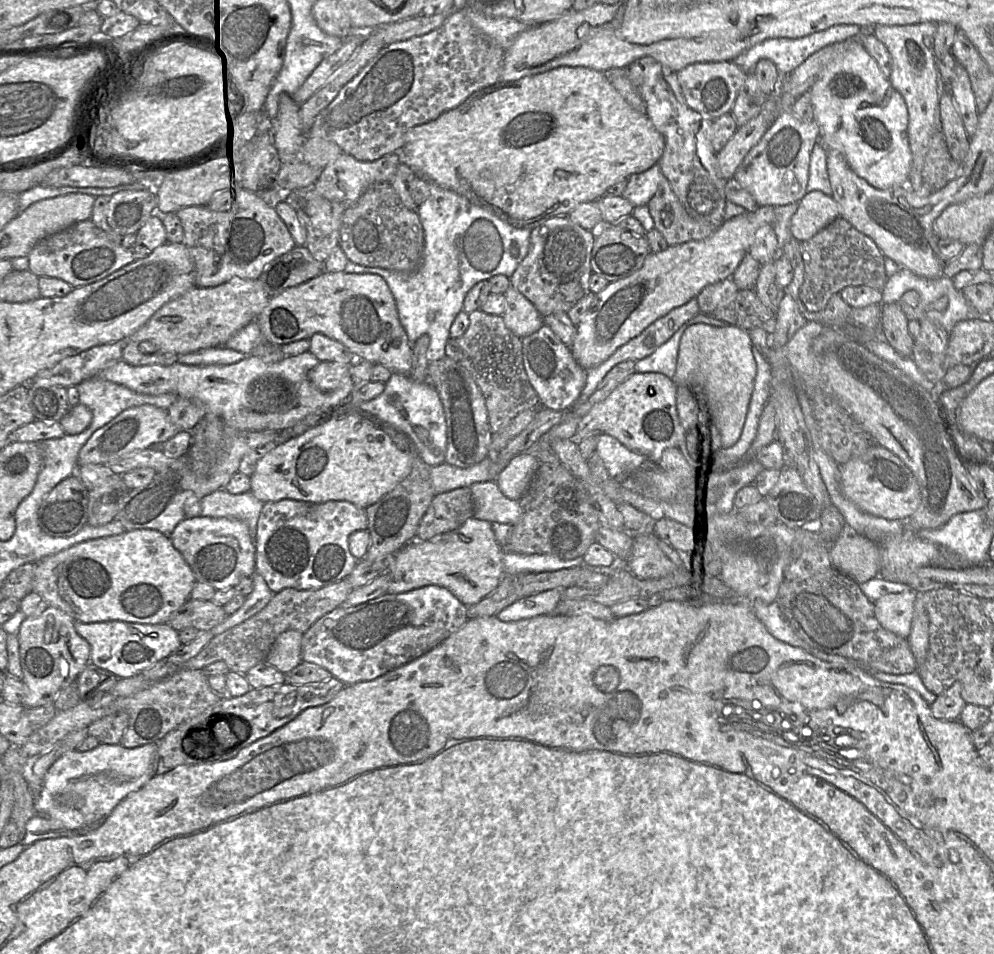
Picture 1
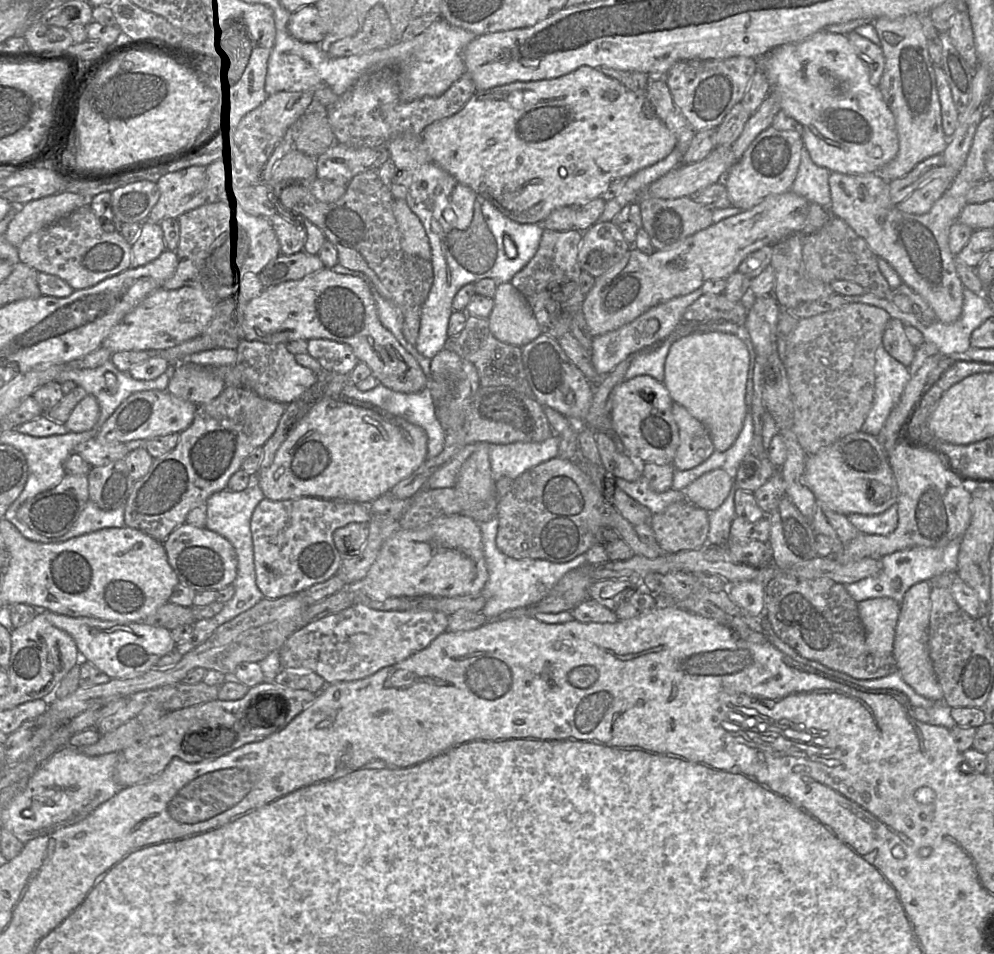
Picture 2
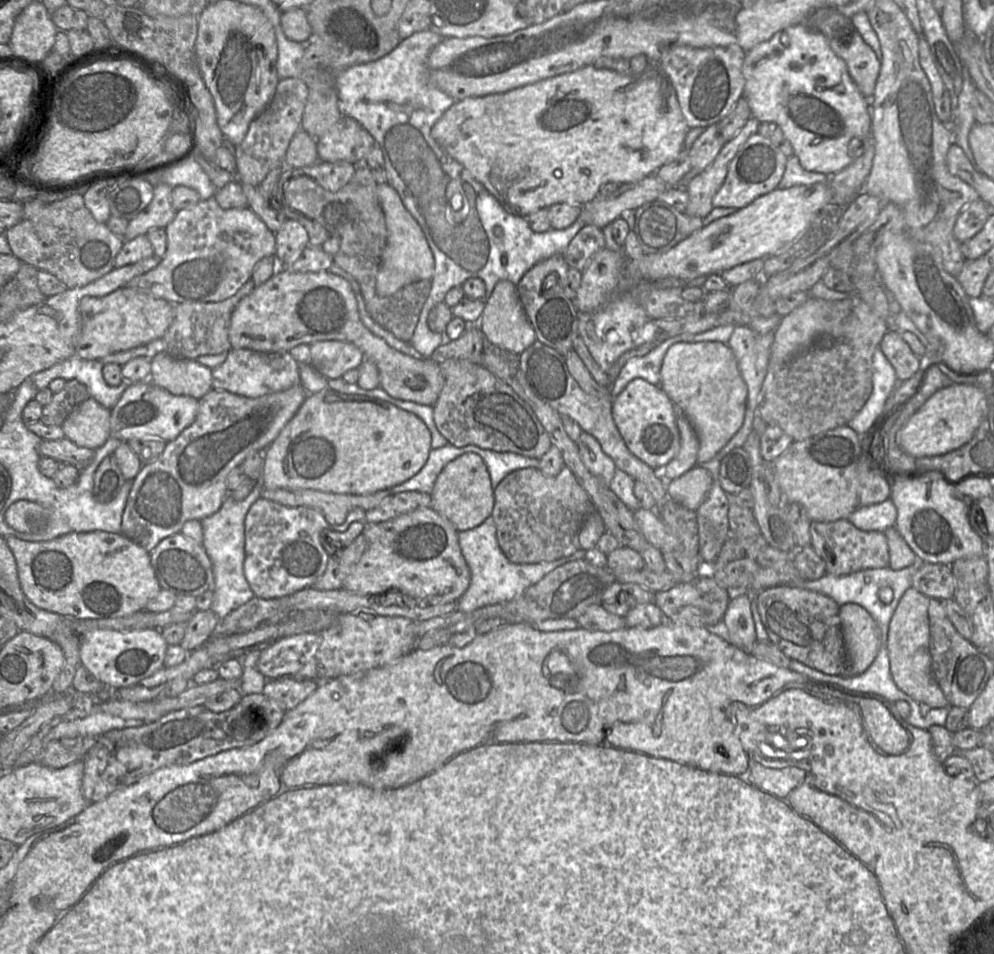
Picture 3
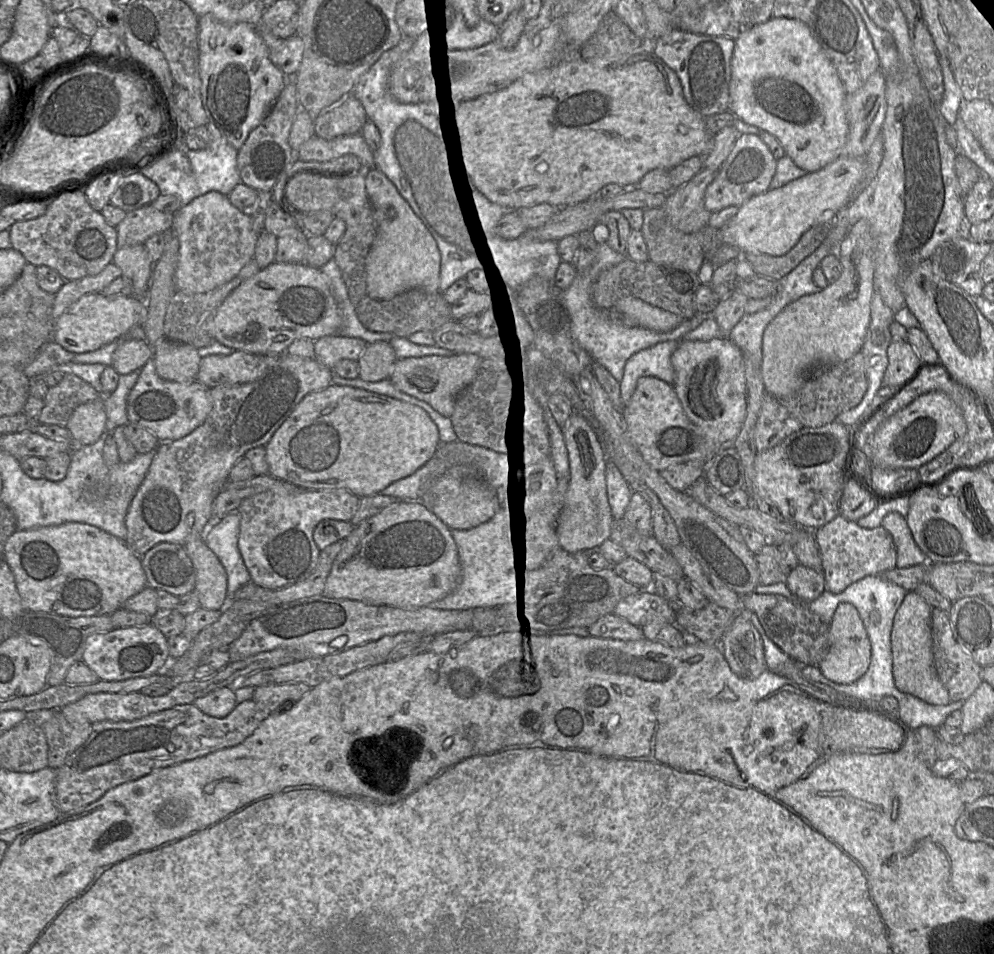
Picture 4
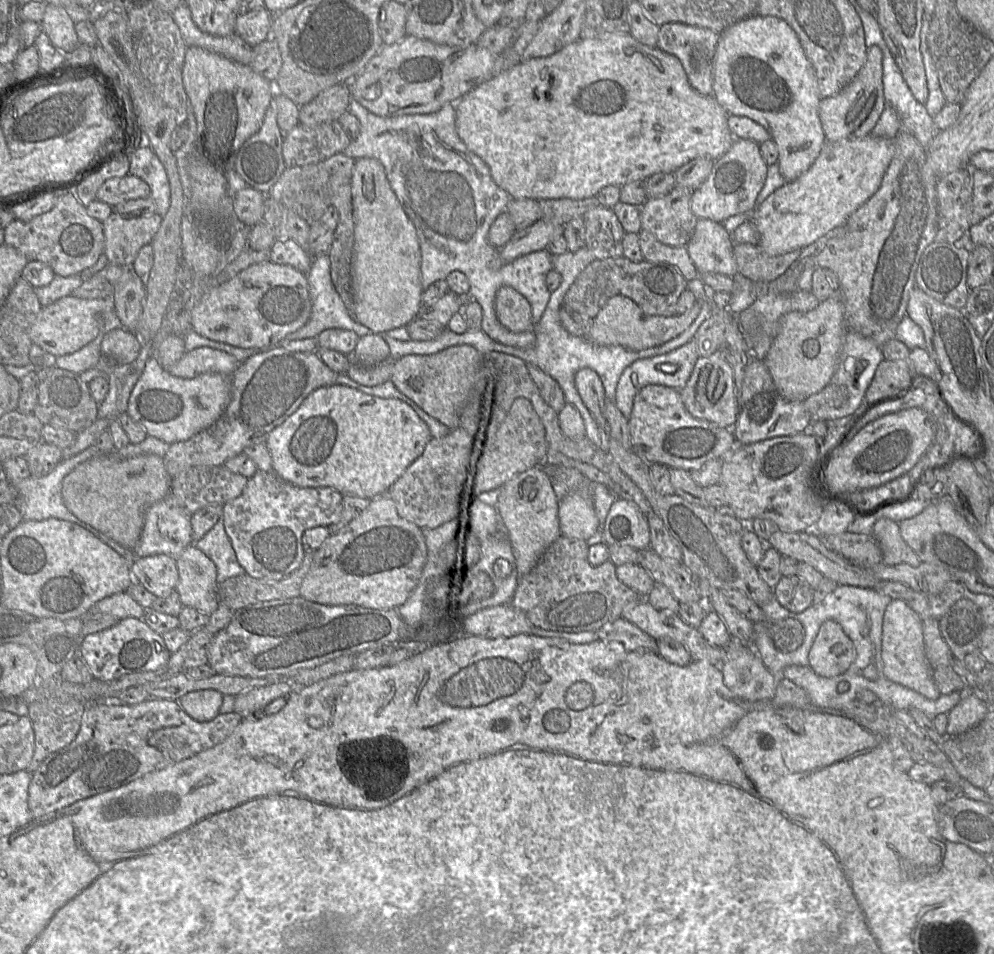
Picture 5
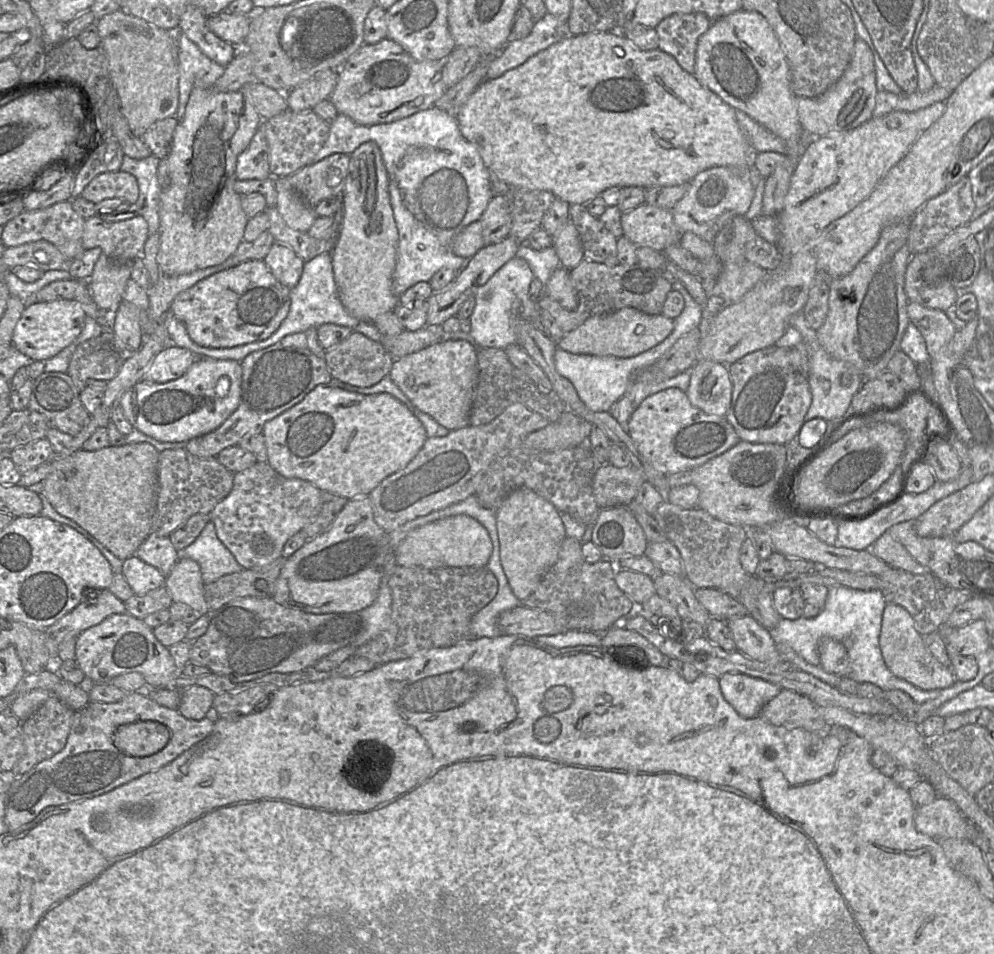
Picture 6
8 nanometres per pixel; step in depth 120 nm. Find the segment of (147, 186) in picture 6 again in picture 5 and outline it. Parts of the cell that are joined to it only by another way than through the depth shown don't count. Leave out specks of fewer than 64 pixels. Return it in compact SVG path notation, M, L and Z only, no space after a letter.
M146 143L129 147L129 173L150 186L150 197L156 204L156 213L164 217L170 207L170 184L164 165Z

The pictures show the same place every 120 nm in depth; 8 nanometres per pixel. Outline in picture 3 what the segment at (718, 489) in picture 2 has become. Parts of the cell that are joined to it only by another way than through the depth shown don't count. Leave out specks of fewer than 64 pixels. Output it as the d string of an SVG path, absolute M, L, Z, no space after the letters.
M695 466L673 481L666 481L667 496L676 503L696 511L706 499L712 476L706 469Z

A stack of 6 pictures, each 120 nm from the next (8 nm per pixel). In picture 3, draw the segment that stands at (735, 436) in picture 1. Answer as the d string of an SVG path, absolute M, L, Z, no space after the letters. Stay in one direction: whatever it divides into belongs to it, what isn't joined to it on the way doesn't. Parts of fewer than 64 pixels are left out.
M721 342L676 343L666 351L660 387L693 426L698 440L698 463L712 460L743 424L747 387L733 351Z

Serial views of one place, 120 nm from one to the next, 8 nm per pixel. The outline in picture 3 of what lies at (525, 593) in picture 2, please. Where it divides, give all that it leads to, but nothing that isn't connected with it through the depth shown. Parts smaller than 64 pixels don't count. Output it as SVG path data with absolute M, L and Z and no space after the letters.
M492 517L473 530L459 533L459 543L470 570L470 585L467 591L457 600L458 611L460 612L472 612L520 597L529 587L537 584L557 567L575 560L584 560L586 552L579 550L572 556L553 562L513 563L509 561L499 546L496 522L493 521Z

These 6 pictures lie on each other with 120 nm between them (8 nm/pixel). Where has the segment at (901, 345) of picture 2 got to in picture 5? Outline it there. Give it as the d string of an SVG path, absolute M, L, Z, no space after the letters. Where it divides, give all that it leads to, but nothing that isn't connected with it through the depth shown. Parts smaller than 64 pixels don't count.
M884 358L865 392L865 401L868 403L905 392L911 384L913 374L911 364Z

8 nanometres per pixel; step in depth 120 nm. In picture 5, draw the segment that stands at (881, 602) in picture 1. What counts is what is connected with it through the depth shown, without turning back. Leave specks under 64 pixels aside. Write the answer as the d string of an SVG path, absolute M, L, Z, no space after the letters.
M826 620L809 652L809 667L819 676L832 678L845 673L856 658L852 640L834 620Z

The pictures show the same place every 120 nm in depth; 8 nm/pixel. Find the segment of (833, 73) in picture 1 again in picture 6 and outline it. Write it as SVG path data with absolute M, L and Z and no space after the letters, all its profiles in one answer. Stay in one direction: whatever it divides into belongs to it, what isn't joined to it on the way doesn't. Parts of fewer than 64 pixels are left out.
M744 8L712 21L709 29L698 40L695 73L693 75L703 86L716 93L724 102L745 112L785 142L787 147L785 158L767 178L763 193L762 214L776 216L783 207L791 176L810 141L810 137L806 134L799 120L797 96L792 92L790 86L789 64L776 33L764 16Z

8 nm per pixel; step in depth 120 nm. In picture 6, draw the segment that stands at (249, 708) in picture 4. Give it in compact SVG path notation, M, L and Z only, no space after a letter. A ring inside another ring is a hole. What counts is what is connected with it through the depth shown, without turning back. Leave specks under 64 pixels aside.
M144 691L127 693L117 702L89 702L75 712L64 748L39 762L28 772L17 775L10 784L5 801L5 823L8 830L18 829L30 823L48 807L102 795L146 773L160 769L206 738L213 727L214 721L211 718L185 718L177 709L158 704ZM146 720L158 721L168 727L170 739L166 746L147 757L133 757L122 753L113 743L117 728L123 724Z

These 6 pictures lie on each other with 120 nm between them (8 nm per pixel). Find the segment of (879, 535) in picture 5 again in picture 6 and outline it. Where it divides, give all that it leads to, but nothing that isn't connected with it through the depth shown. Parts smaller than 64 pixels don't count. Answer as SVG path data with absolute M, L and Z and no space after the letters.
M885 531L870 546L871 552L891 567L912 574L925 574L930 572L917 562L913 556L888 531Z

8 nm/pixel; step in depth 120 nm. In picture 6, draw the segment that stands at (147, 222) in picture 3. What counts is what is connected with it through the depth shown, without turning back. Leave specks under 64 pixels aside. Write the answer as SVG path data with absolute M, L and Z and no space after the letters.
M95 215L85 219L81 243L84 251L99 247L104 254L114 260L132 261L136 258L142 259L148 236L148 223L141 215L119 222L107 222Z

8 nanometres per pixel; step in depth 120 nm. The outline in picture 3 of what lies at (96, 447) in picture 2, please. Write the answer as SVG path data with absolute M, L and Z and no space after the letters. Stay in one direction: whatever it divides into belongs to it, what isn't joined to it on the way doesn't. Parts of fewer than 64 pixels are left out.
M68 438L43 440L39 451L42 457L53 458L62 464L71 464L79 470L90 464L95 454L95 450L80 447Z

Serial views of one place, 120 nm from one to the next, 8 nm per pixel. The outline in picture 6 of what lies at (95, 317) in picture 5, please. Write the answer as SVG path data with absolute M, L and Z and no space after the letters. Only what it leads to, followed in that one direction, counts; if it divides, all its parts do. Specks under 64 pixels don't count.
M76 300L27 303L15 326L12 345L33 361L45 361L77 339L83 330L86 318L82 303Z

